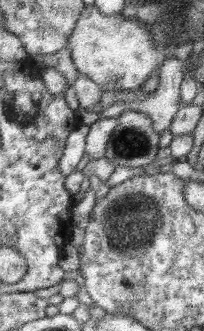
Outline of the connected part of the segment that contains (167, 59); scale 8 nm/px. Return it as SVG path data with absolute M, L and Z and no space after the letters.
M172 46L164 48L162 52L164 59L160 67L159 81L154 94L149 95L149 98L142 101L116 102L106 108L102 108L100 113L84 111L78 115L80 122L84 125L91 126L100 118L117 117L126 110L134 110L149 115L149 118L153 121L155 130L160 135L164 134L166 130L170 130L173 125L173 119L176 118L178 111L180 111L182 107L182 104L178 104L178 101L180 101L180 93L182 93L182 91L180 91L180 85L182 85L182 81L184 81L185 61L181 61L178 57L176 57L176 55L174 55L174 49Z

